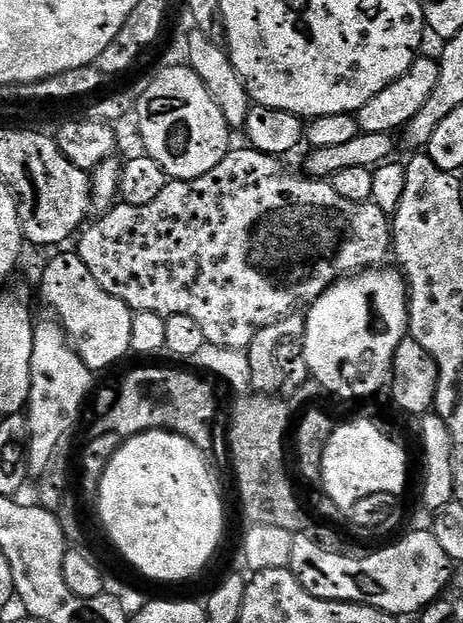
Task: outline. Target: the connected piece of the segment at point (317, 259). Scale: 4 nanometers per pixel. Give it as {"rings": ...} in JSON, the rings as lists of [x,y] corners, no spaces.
{"rings":[[[250,147],[235,149],[232,153],[224,152],[216,160],[210,169],[196,177],[190,177],[188,181],[171,179],[163,186],[163,190],[147,203],[140,205],[125,205],[115,203],[110,206],[111,209],[104,217],[99,217],[95,222],[84,224],[78,230],[77,240],[74,242],[74,252],[79,254],[81,263],[89,267],[89,275],[109,291],[121,303],[125,303],[135,313],[157,313],[160,317],[166,319],[173,315],[189,315],[193,323],[203,333],[204,342],[208,345],[218,345],[220,349],[242,350],[255,335],[256,327],[263,327],[266,321],[271,321],[287,312],[294,307],[302,295],[303,285],[311,277],[311,272],[315,269],[315,277],[322,283],[332,280],[330,261],[336,261],[339,265],[348,265],[348,270],[362,271],[368,267],[374,266],[379,257],[379,228],[384,228],[385,217],[379,214],[380,206],[378,204],[364,203],[345,199],[343,195],[337,195],[331,185],[323,179],[316,179],[306,175],[300,177],[290,177],[283,170],[283,165],[278,156],[262,153]]]}

